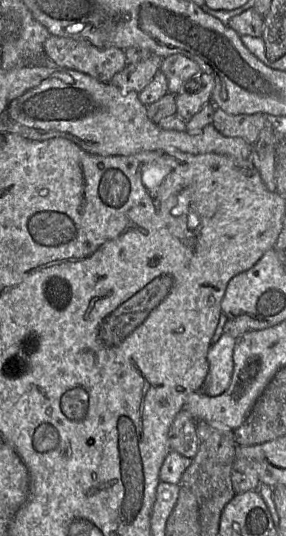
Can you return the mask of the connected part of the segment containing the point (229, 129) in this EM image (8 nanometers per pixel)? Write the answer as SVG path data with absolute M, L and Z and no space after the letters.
M216 107L212 125L226 137L240 137L253 144L267 123L266 115L269 114L231 115Z

